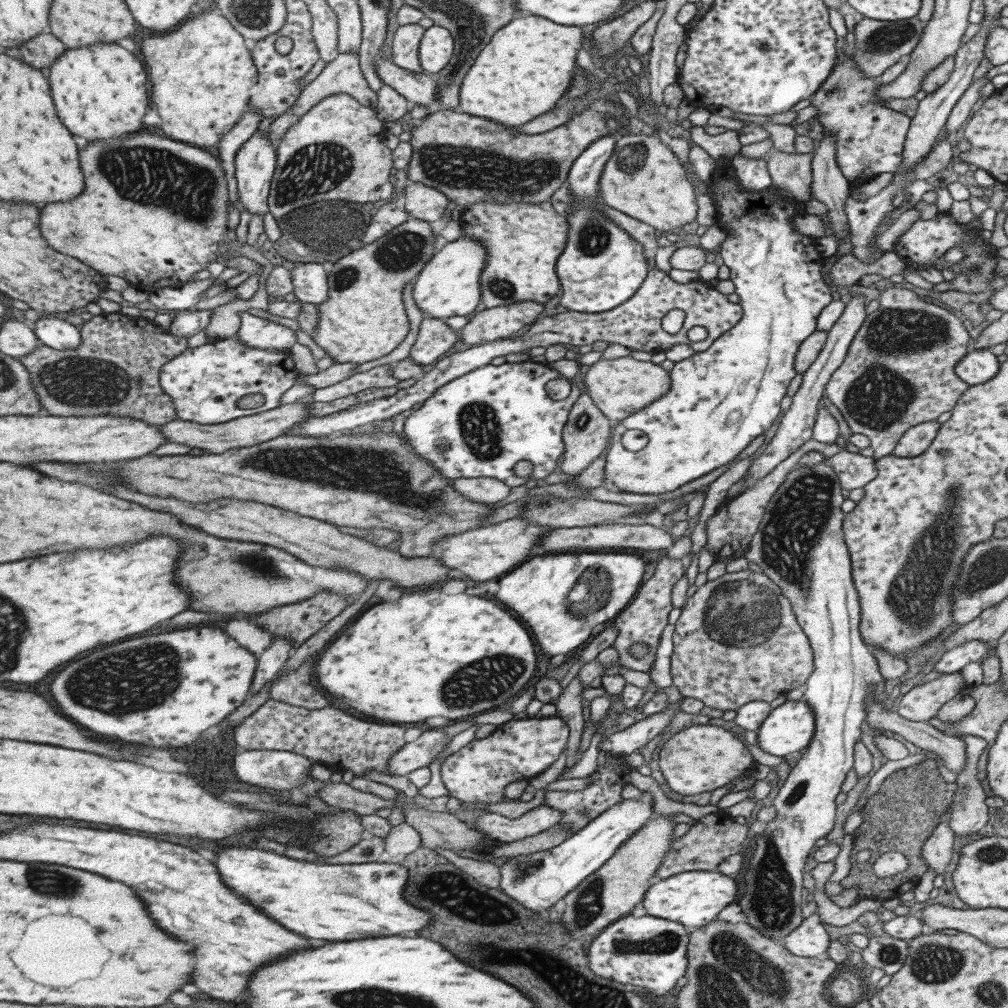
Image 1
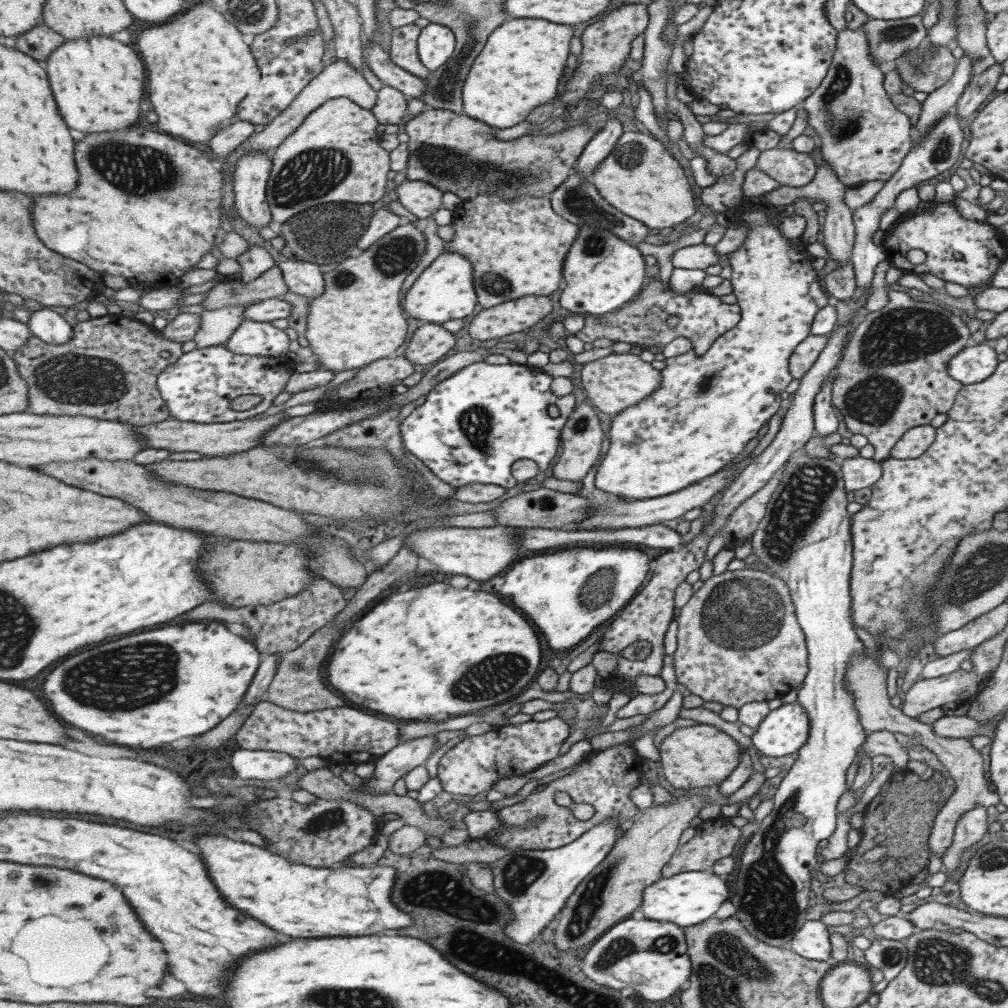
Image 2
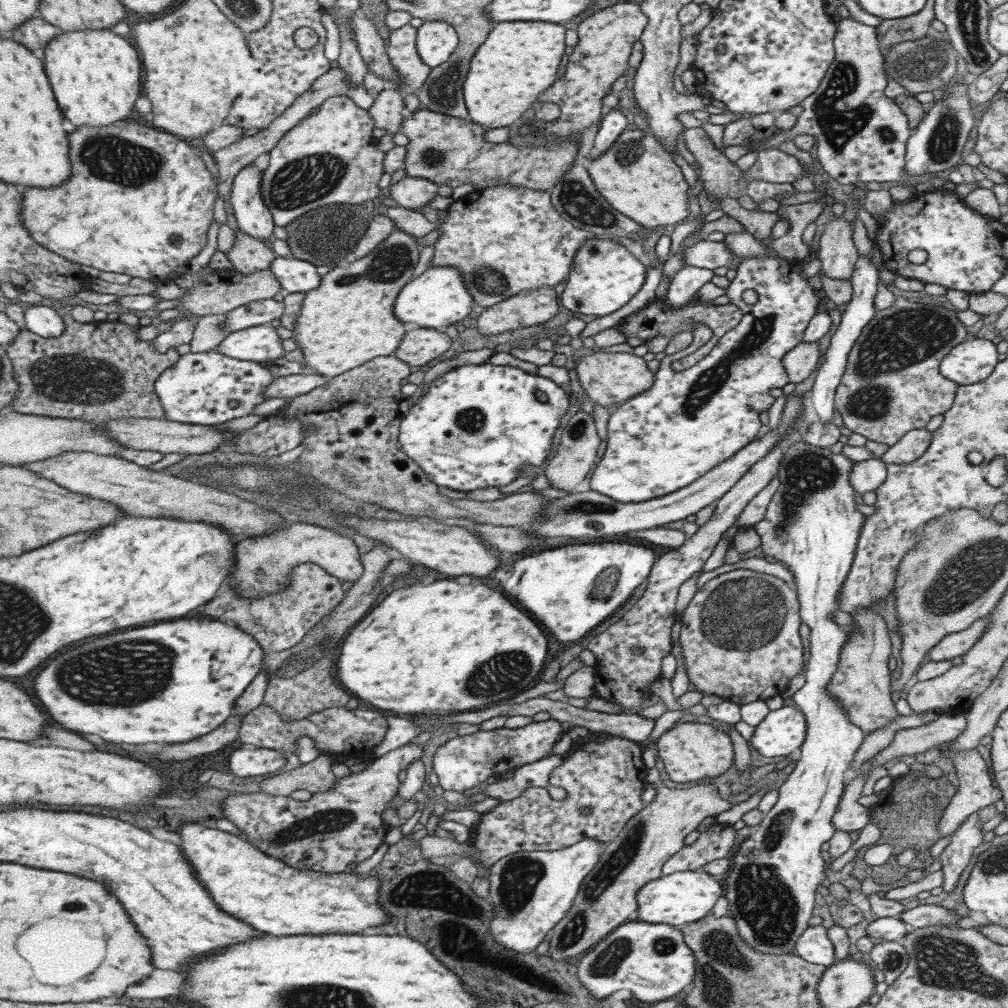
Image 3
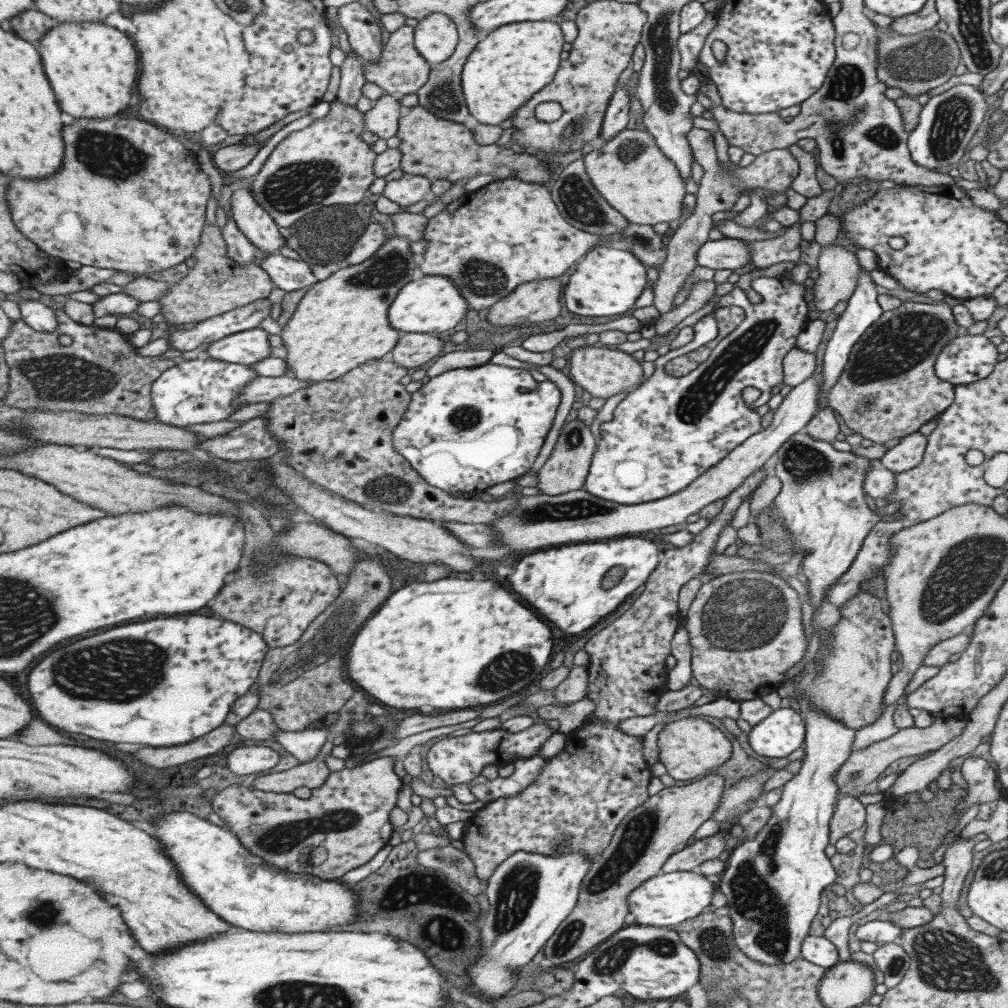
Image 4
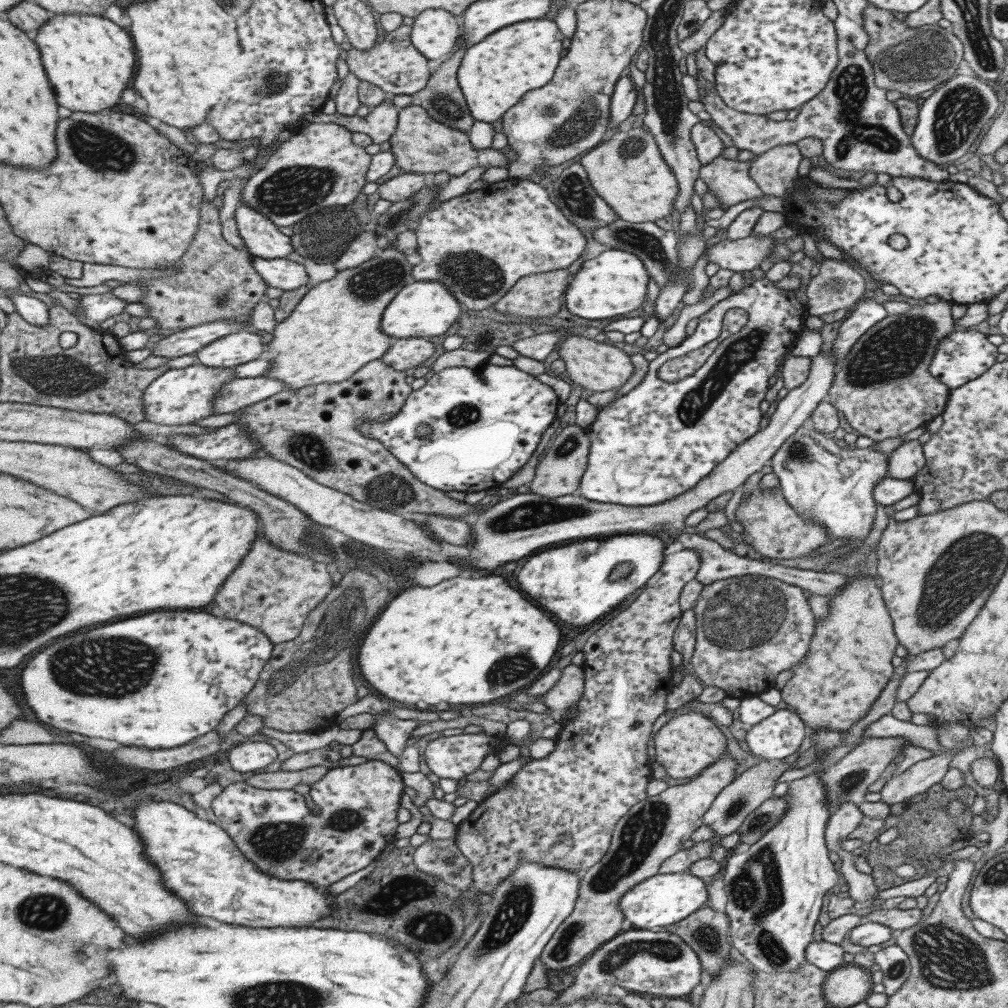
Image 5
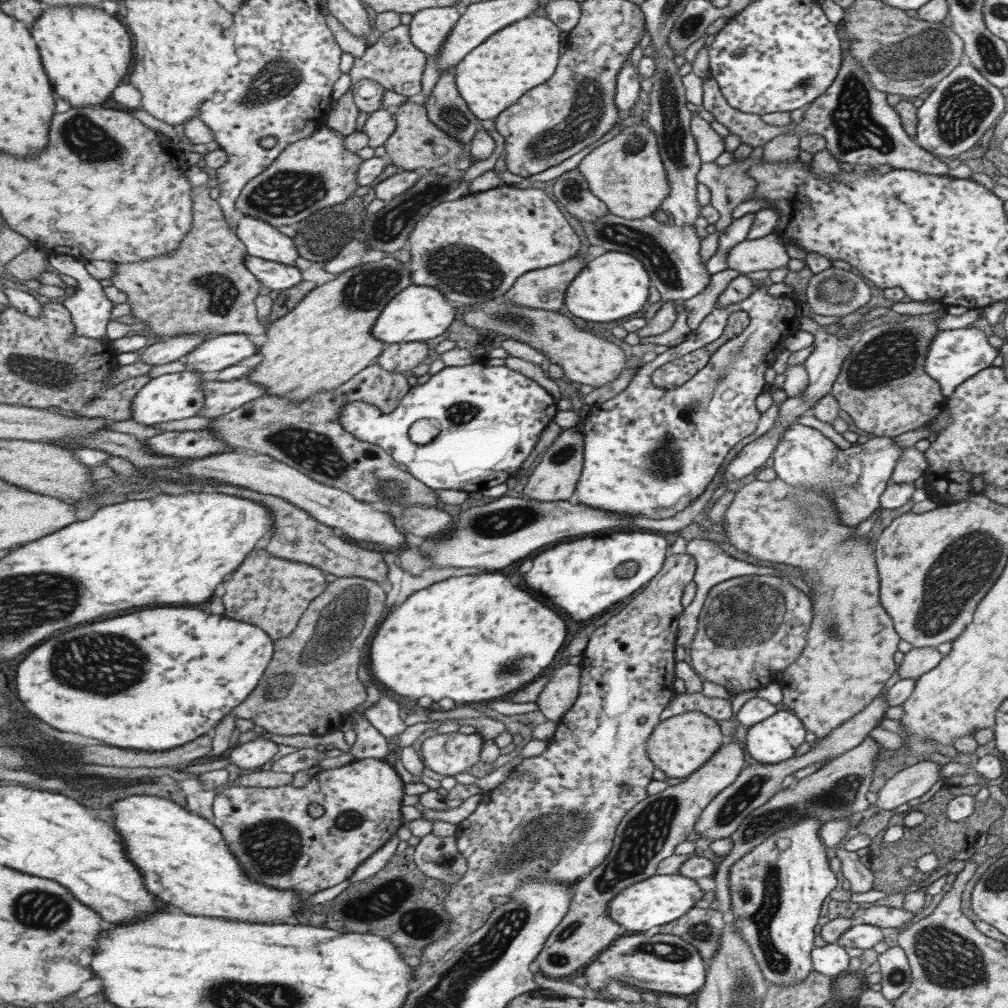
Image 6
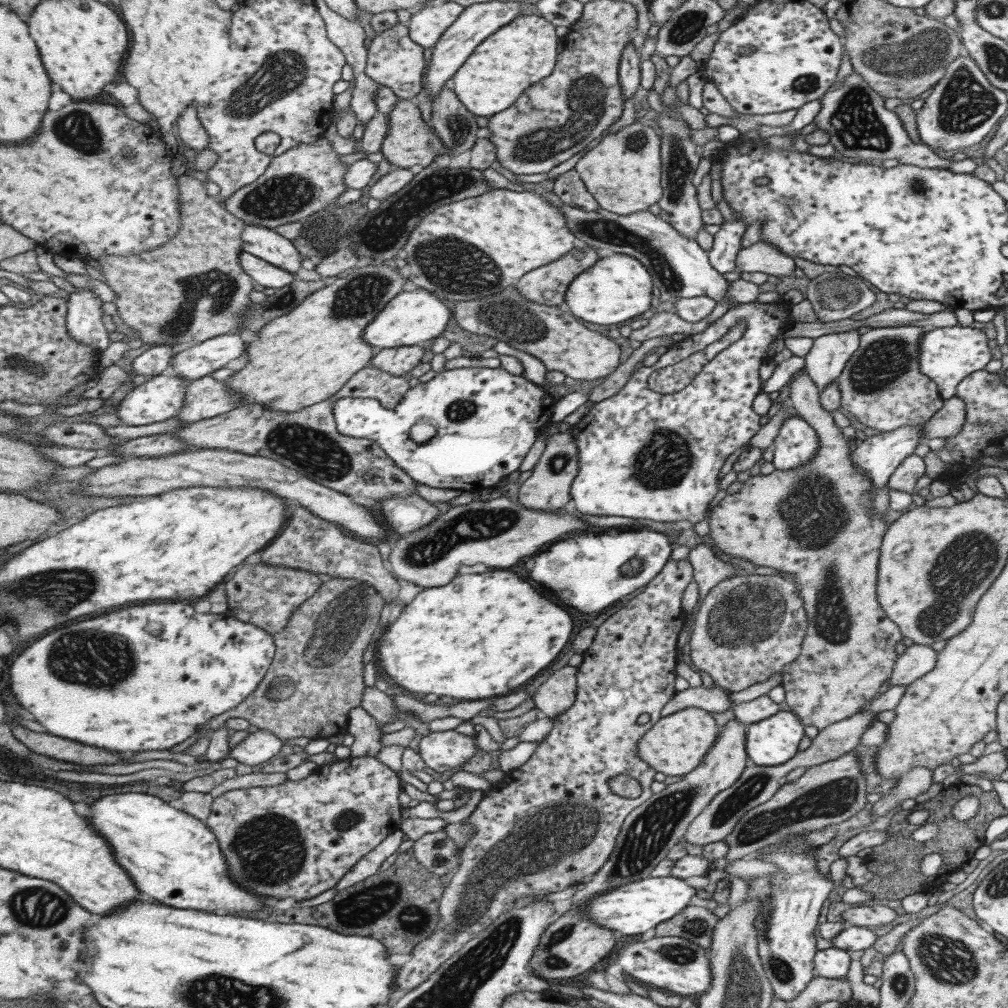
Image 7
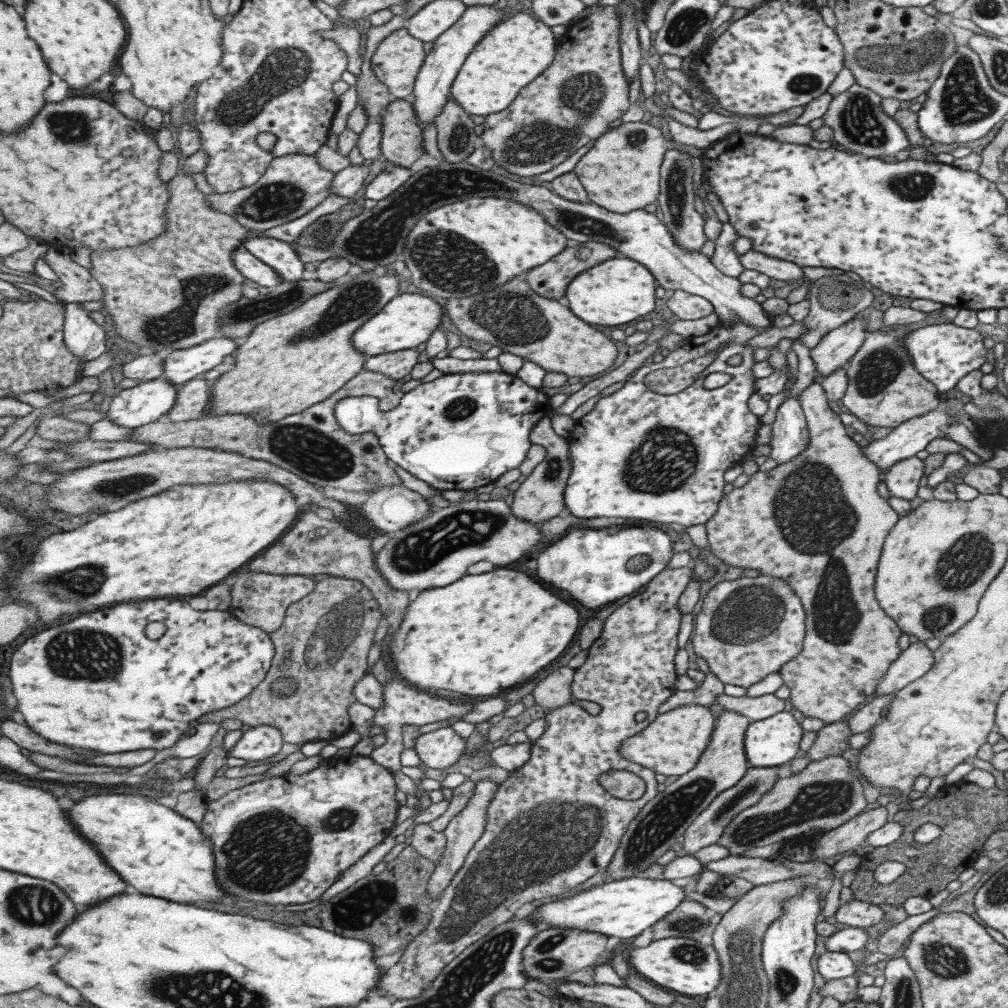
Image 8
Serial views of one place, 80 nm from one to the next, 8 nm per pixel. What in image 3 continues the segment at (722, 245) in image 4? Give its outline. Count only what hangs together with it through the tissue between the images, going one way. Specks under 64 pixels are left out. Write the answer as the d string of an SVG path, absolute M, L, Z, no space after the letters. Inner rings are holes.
M701 240L683 252L682 261L687 266L711 271L719 266L726 267L733 264L733 253L725 247L723 242Z

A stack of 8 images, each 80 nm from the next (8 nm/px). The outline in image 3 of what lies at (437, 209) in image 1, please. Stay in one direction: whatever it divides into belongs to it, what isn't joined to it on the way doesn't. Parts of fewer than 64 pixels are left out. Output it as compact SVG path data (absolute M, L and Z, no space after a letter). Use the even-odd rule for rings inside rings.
M404 176L397 183L390 185L385 192L398 206L416 210L433 200L437 195L437 187L433 182Z

